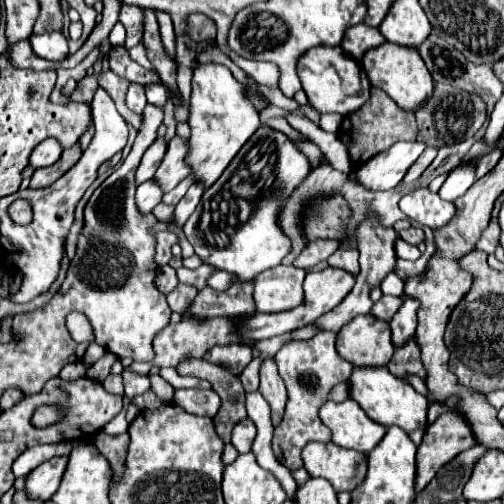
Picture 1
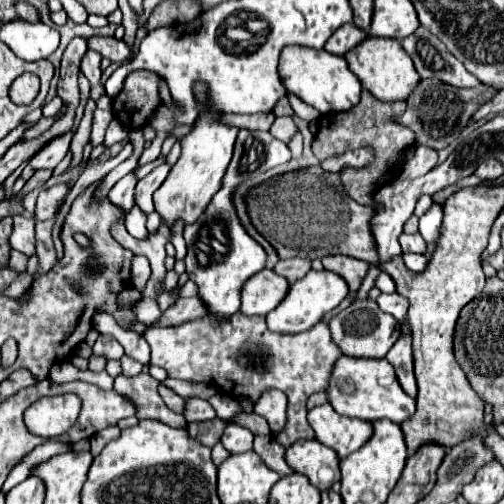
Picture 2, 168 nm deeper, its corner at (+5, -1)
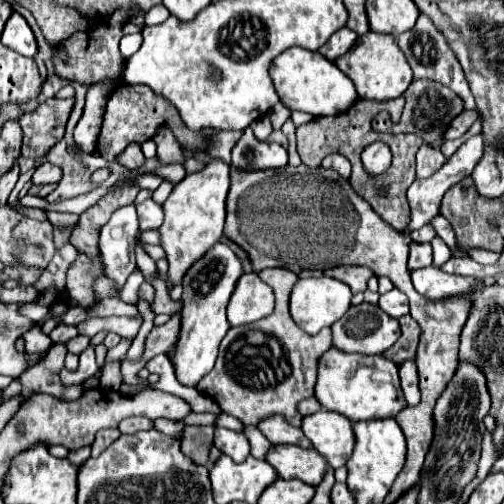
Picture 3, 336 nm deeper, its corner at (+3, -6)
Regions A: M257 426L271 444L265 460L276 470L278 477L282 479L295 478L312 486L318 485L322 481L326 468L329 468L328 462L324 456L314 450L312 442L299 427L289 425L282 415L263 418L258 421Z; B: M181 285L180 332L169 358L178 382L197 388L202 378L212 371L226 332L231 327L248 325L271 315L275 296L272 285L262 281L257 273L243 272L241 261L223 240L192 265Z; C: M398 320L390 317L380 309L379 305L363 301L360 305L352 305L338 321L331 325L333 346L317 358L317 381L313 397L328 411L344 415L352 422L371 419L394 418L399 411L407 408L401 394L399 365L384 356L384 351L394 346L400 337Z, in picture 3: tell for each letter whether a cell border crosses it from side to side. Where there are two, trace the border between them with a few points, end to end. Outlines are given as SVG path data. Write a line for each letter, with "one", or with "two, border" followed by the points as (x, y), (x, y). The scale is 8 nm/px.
A: two, border (271, 444), (288, 443), (304, 448), (312, 448)
B: two, border (243, 272), (235, 283), (230, 298), (227, 301), (225, 314), (227, 322), (231, 326)
C: two, border (333, 346), (335, 345), (347, 352), (383, 354)

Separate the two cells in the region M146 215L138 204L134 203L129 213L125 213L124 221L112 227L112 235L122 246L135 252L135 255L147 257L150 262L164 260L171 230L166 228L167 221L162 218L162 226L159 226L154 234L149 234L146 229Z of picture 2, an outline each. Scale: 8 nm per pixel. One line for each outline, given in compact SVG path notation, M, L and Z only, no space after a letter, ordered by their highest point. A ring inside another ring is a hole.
M134 203L132 205L129 213L125 213L124 223L125 228L132 235L132 237L137 239L143 239L148 237L148 230L146 229L146 219L147 214L142 212L138 204Z
M162 218L162 226L159 226L160 228L154 234L148 233L147 238L137 239L128 233L124 221L120 221L119 224L112 227L112 235L118 243L122 243L122 246L135 252L135 255L147 257L150 262L152 260L164 260L167 256L165 247L169 242L171 231L168 230L169 227L166 228L166 225L166 219Z

